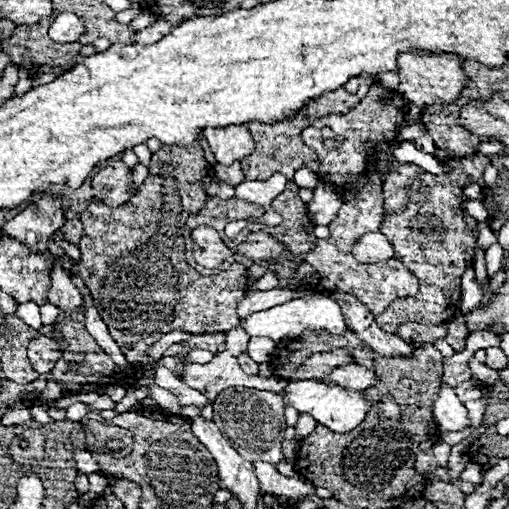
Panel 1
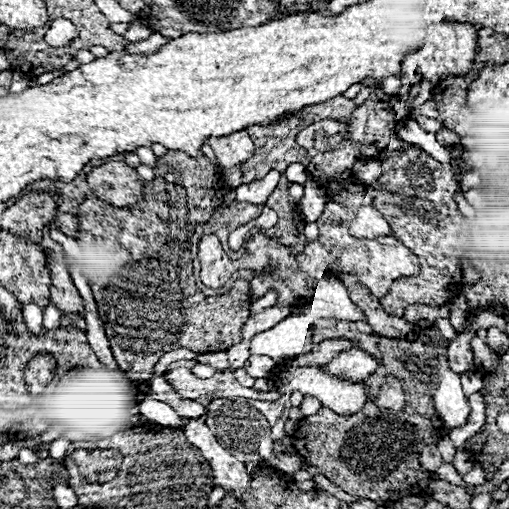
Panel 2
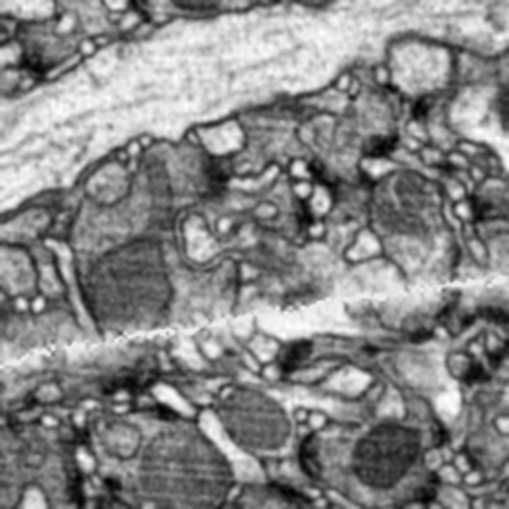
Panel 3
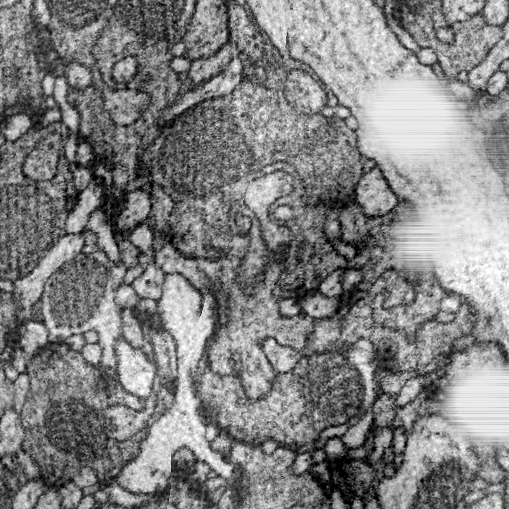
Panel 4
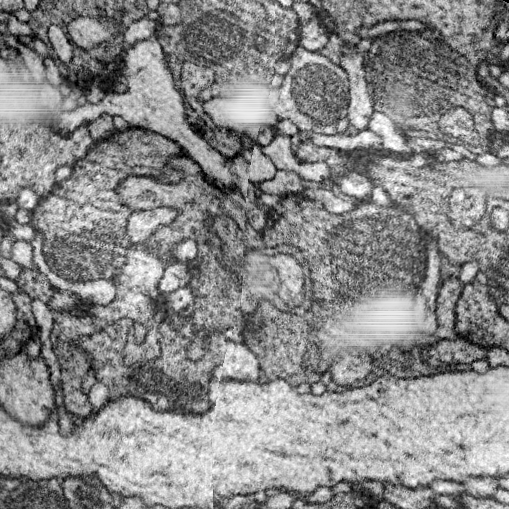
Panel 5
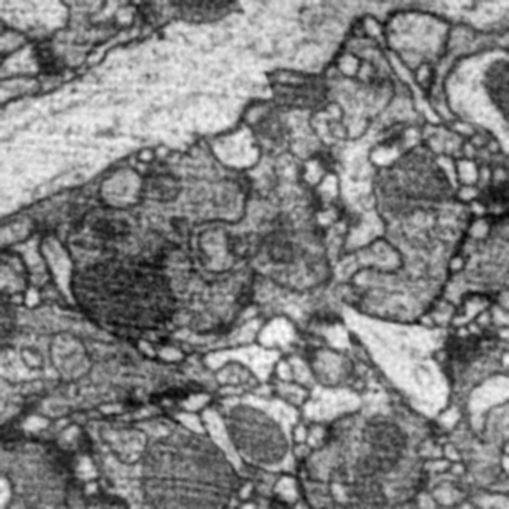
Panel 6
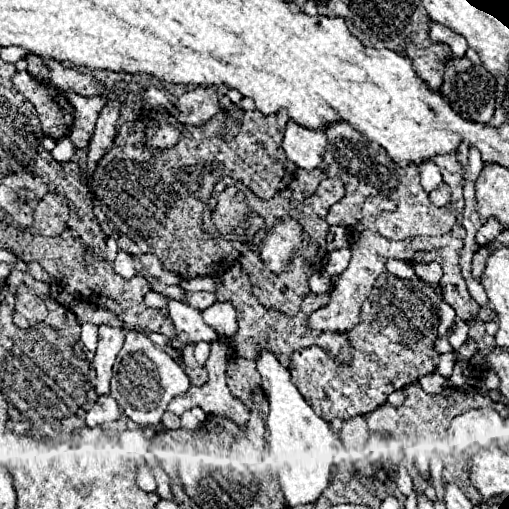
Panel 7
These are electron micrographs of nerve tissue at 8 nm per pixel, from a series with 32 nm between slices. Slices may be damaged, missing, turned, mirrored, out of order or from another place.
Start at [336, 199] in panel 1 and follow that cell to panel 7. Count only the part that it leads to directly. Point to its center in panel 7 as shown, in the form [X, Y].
[336, 264]

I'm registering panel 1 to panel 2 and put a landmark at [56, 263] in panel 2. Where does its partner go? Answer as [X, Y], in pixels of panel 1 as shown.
[55, 267]

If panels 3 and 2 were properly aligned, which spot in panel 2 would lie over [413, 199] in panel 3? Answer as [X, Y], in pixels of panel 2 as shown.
[424, 181]

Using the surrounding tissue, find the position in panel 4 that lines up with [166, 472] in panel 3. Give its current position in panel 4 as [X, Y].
[11, 212]

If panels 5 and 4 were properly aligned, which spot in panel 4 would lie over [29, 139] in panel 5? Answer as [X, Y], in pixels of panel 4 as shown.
[263, 495]

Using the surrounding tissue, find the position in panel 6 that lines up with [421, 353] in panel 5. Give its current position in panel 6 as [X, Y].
[46, 221]

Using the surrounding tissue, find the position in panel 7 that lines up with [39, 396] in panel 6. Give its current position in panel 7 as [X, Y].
[0, 225]

